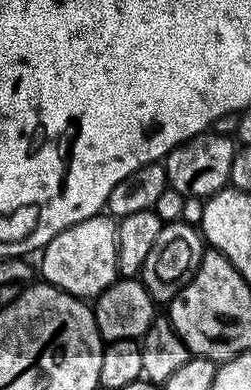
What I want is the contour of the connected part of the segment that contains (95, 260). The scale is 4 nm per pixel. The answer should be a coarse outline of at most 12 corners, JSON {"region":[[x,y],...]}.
{"region":[[110,216],[42,247],[40,278],[83,300],[120,277]]}

